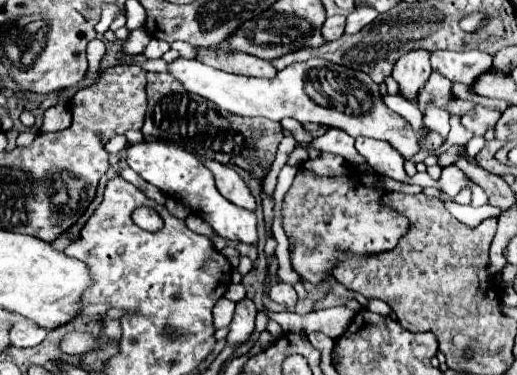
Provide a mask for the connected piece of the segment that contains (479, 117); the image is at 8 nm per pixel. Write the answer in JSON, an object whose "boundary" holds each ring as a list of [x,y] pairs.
{"boundary":[[[476,106],[474,112],[462,116],[462,126],[468,128],[468,130],[472,130],[474,136],[484,136],[486,130],[490,130],[496,124],[498,118],[500,118],[498,110]]]}

